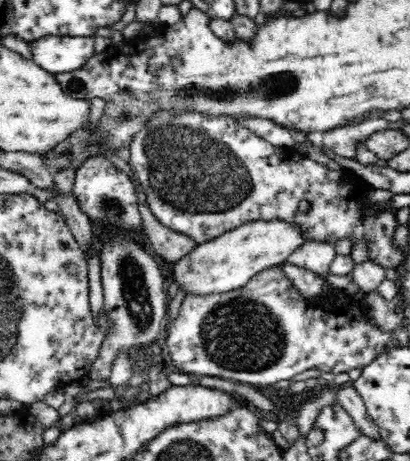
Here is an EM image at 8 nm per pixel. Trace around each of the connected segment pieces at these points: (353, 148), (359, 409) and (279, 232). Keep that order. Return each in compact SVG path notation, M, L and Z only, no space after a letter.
M376 118L376 120L364 120L356 126L344 126L323 133L323 146L342 158L356 159L357 148L360 143L376 132L387 130L392 124Z
M346 385L336 390L337 404L342 406L346 413L352 417L352 421L360 429L361 434L366 435L372 441L382 441L378 427L367 413L363 399L352 385Z
M280 219L246 223L204 244L197 244L192 252L172 262L172 283L178 284L184 296L230 292L244 286L260 270L285 263L286 258L304 243L300 228Z

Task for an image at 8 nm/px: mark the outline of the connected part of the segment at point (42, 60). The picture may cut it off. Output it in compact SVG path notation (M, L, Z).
M50 35L30 45L34 63L53 75L74 72L96 54L93 37Z

